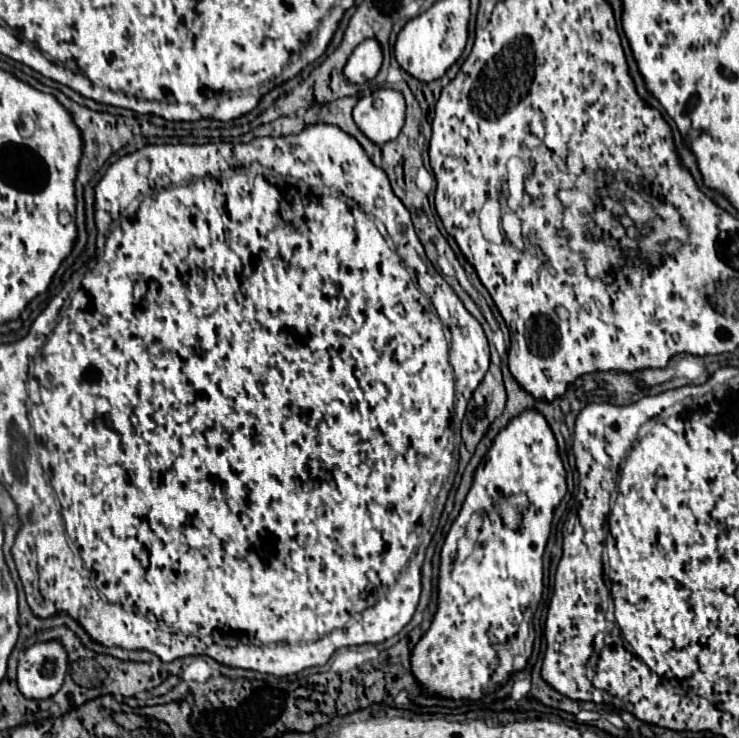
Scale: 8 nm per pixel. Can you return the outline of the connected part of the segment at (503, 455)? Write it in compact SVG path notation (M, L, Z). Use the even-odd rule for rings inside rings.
M524 411L522 415L514 417L508 423L508 427L504 427L496 435L482 465L476 469L474 483L466 495L462 511L446 535L446 541L442 547L440 581L438 581L438 611L432 619L430 629L412 651L412 671L426 695L440 695L440 697L452 697L452 699L480 699L486 695L488 679L498 665L498 655L494 651L494 645L500 641L506 641L508 637L514 637L518 631L518 625L524 619L524 609L532 607L534 611L541 601L544 589L542 560L544 547L550 535L554 509L562 501L564 493L566 493L566 471L558 455L556 439L546 419L540 413ZM510 493L524 493L528 497L528 509L524 511L524 521L520 525L520 531L508 529L502 523L500 515L496 515L496 505L494 505L496 499L508 497ZM472 513L480 513L484 521L482 521L482 529L476 539L474 551L470 553L468 559L460 563L458 539L462 537Z

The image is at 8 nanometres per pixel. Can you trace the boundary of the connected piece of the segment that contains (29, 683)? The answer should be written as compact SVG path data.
M58 639L28 647L18 663L18 689L30 699L48 699L64 683L68 653Z

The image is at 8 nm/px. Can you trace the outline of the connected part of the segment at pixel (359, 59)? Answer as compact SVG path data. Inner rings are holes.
M368 39L364 41L364 45L358 45L352 53L352 57L348 59L348 65L344 67L344 75L352 81L352 83L368 83L372 81L380 67L382 67L382 47L376 39Z

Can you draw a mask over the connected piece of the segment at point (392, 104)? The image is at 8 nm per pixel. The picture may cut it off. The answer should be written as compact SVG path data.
M376 89L374 93L360 97L354 107L356 125L376 145L396 139L404 127L404 117L404 95L394 89Z

